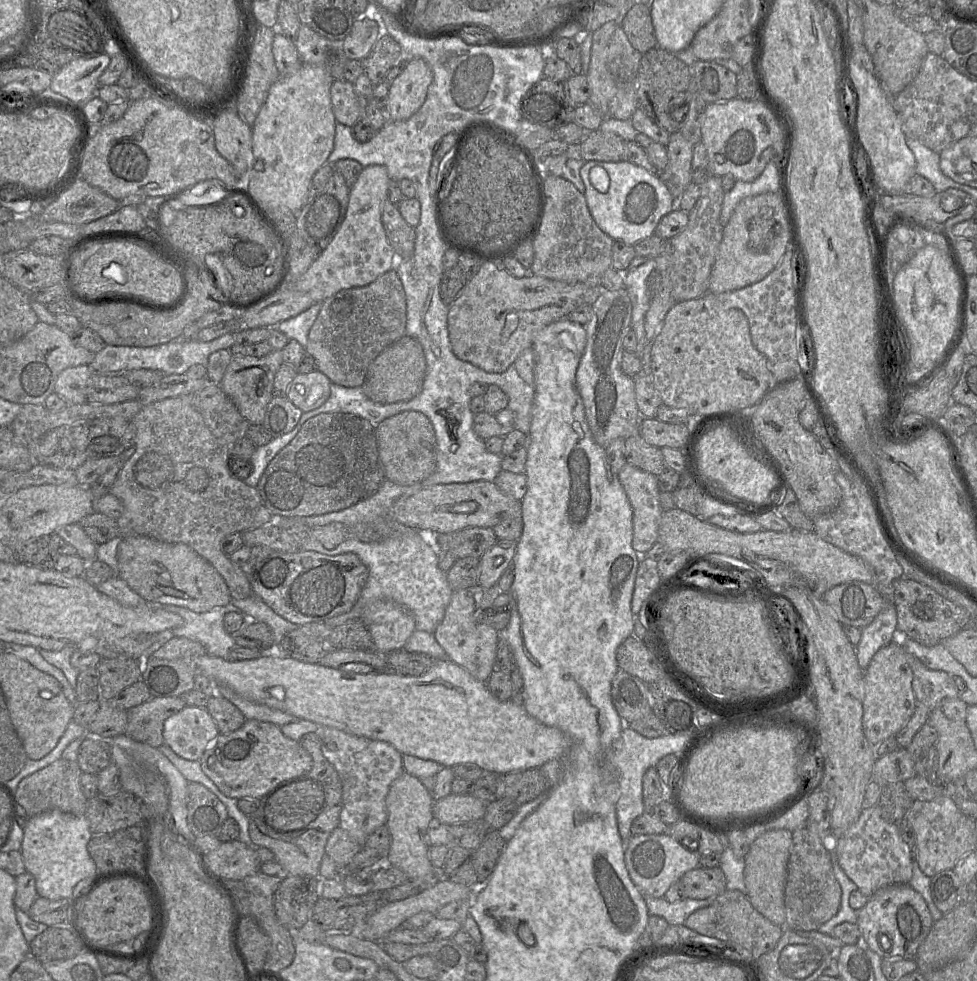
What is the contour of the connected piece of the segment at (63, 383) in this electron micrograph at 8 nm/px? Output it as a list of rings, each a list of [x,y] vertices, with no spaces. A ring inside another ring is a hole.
[[[86,365],[66,368],[57,377],[54,393],[68,405],[87,403],[87,386],[93,374],[94,371]]]

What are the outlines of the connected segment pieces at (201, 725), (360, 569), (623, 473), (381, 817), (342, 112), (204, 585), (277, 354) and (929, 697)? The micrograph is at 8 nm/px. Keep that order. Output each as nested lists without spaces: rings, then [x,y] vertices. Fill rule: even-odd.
[[[185,706],[167,718],[163,726],[164,743],[178,756],[199,761],[219,729],[206,708]]]
[[[273,551],[254,565],[249,577],[251,593],[291,623],[323,622],[349,612],[368,578],[368,568],[354,553],[335,556],[314,551]]]
[[[626,463],[618,473],[633,511],[632,547],[645,554],[658,541],[663,509],[660,505],[657,476]]]
[[[319,725],[322,753],[335,767],[342,784],[342,809],[339,826],[360,846],[368,836],[387,822],[386,796],[392,782],[404,771],[402,755],[391,744],[355,736],[342,730]]]
[[[334,79],[330,87],[330,96],[335,120],[352,127],[361,117],[361,107],[354,85],[344,79]]]
[[[128,535],[120,542],[117,560],[119,577],[150,604],[176,605],[196,613],[204,613],[231,602],[224,578],[206,559],[186,544]]]
[[[273,350],[260,358],[232,357],[219,385],[250,425],[263,425],[267,405],[273,397],[274,376],[282,363],[282,350]]]
[[[906,652],[906,659],[913,673],[912,689],[918,703],[930,710],[941,708],[945,698],[959,698],[954,677],[945,671],[927,668],[917,657]]]

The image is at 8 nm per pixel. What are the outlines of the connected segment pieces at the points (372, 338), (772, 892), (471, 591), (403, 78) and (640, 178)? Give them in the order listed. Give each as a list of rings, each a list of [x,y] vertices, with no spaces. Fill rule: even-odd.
[[[395,269],[379,276],[364,287],[339,291],[322,302],[322,308],[315,320],[305,347],[315,359],[317,371],[325,374],[332,383],[344,387],[361,387],[368,368],[382,351],[403,336],[406,336],[407,304],[403,284]]]
[[[770,830],[760,835],[750,846],[745,858],[744,881],[746,896],[753,907],[772,923],[785,925],[784,904],[787,865],[792,846],[792,831]]]
[[[478,584],[453,591],[444,618],[433,633],[446,658],[483,683],[486,683],[494,670],[496,647],[502,636],[502,633],[496,631],[486,620],[486,613],[495,596],[495,587],[483,588]]]
[[[412,58],[393,80],[388,94],[388,119],[410,118],[423,105],[433,80],[429,64],[422,58]]]
[[[586,161],[580,169],[580,176],[589,212],[597,226],[613,240],[627,245],[652,236],[660,219],[679,209],[679,200],[672,197],[657,173],[629,161]]]

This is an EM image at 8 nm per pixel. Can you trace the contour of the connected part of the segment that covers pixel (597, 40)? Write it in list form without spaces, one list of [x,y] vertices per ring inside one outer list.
[[[610,21],[603,24],[592,33],[592,49],[587,80],[590,87],[590,103],[604,118],[613,118],[609,115],[610,101],[628,83],[637,83],[638,72],[643,54],[636,50],[629,42],[620,22]]]

